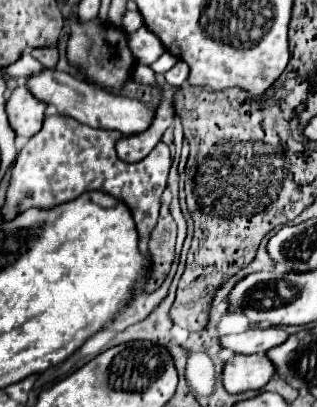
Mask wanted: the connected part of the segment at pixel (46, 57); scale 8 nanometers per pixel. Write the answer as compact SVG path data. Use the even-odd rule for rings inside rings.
M42 47L42 49L33 49L31 52L46 69L54 69L58 63L58 49L56 47Z

